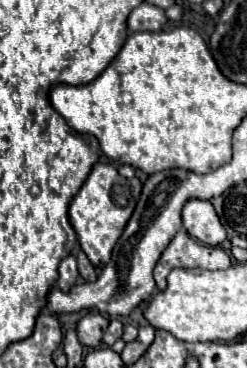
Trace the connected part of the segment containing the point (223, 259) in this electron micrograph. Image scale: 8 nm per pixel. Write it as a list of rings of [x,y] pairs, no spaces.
[[[178,231],[166,251],[162,253],[160,261],[154,269],[156,287],[160,291],[166,289],[166,277],[174,267],[182,269],[226,269],[230,267],[230,257],[222,247],[210,247],[204,243],[198,243],[194,237],[190,237],[186,231]]]

